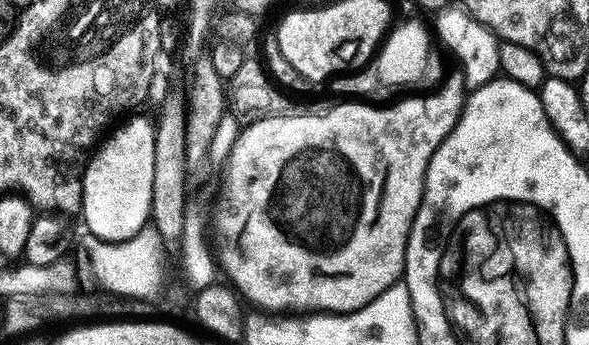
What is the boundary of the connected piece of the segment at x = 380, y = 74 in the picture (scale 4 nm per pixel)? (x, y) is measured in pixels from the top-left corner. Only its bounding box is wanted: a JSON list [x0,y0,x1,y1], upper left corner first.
[329,20,443,102]

